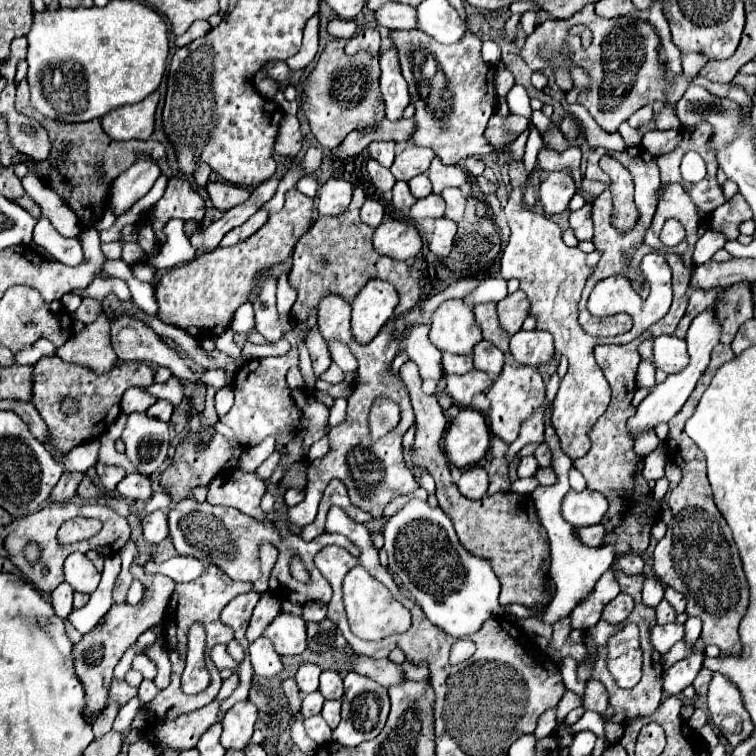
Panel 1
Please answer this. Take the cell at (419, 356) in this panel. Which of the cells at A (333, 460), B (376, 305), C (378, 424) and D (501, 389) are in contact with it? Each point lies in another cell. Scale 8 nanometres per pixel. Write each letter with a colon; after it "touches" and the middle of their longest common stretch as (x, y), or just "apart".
A: touches (409, 329)
B: apart
C: apart
D: apart

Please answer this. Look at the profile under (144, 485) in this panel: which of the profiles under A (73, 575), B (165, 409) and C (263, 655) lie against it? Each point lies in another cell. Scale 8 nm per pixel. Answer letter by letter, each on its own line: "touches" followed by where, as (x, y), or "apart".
A: apart
B: apart
C: apart

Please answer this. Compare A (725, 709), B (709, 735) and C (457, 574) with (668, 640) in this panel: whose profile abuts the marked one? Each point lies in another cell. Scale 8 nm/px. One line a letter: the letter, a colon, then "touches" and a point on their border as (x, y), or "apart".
A: apart
B: apart
C: apart

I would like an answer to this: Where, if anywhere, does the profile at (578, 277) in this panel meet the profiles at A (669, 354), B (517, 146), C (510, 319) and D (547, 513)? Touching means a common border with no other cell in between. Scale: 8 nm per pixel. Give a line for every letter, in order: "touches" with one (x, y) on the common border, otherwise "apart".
A: apart
B: touches (511, 156)
C: touches (527, 298)
D: touches (558, 437)

